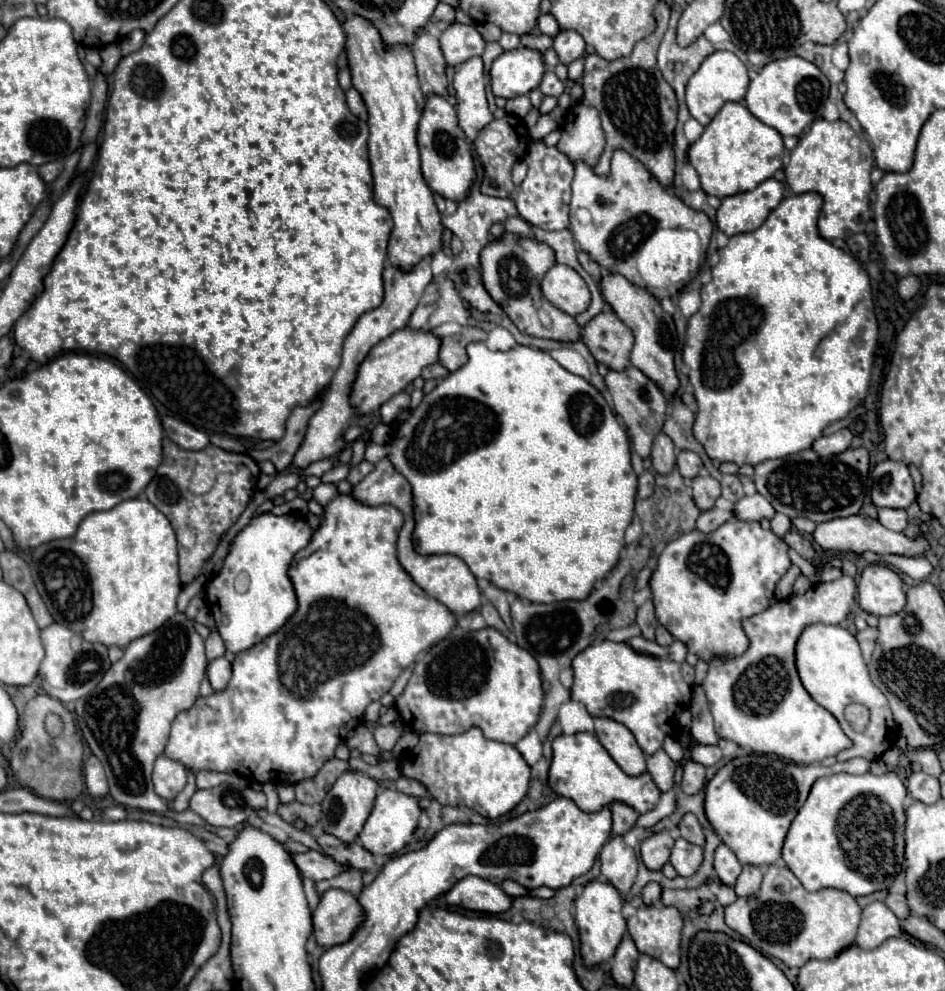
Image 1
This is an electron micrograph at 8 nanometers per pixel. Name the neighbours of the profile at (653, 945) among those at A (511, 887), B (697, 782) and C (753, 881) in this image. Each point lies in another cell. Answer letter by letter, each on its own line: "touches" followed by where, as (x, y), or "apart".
A: apart
B: apart
C: apart

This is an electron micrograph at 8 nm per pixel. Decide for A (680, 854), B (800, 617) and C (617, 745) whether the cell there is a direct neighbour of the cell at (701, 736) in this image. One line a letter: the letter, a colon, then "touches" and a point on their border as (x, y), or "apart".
A: apart
B: touches (710, 711)
C: apart

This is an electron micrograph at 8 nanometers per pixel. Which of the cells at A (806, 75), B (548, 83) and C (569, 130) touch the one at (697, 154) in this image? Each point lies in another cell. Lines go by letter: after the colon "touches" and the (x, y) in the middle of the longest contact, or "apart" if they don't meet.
A: touches (761, 120)
B: apart
C: apart

